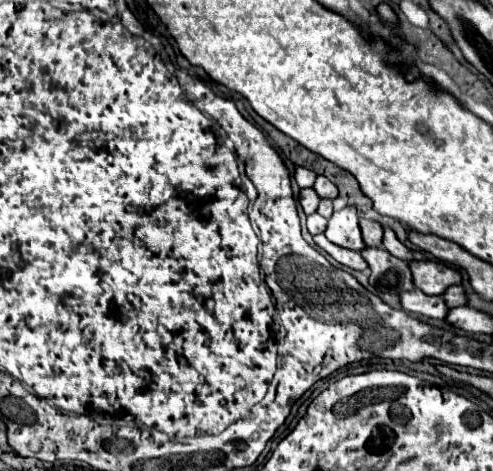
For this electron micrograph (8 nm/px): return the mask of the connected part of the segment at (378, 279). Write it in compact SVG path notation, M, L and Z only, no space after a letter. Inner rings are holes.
M364 248L360 254L370 266L370 286L376 290L400 294L414 288L406 260L398 260L384 248Z

